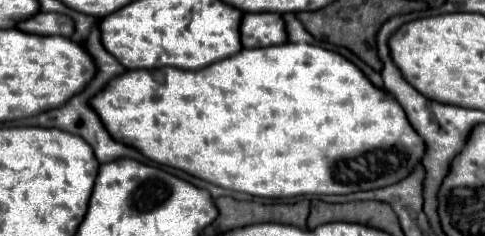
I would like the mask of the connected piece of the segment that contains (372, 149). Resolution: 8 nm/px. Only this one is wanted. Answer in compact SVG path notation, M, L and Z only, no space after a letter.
M281 44L281 46L269 46L269 48L253 48L253 50L241 50L239 54L225 58L223 62L215 62L203 70L187 72L187 70L175 70L175 68L159 68L159 70L127 70L123 76L111 80L107 88L97 94L91 100L91 106L95 112L103 118L103 124L107 126L109 134L113 138L119 138L119 142L127 142L129 146L135 146L139 152L143 152L147 158L167 164L179 170L185 170L193 176L199 176L207 182L219 184L229 190L247 192L251 196L265 196L265 198L287 198L287 196L303 196L303 194L351 194L359 190L375 190L383 186L391 186L395 182L401 182L407 178L417 162L425 156L425 140L415 132L411 126L405 110L399 106L399 102L383 88L377 88L351 60L345 56L325 50L321 46L313 44Z

